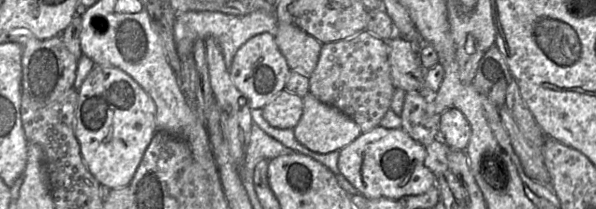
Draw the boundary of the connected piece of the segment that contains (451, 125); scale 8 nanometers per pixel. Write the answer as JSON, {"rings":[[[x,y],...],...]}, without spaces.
{"rings":[[[453,108],[440,115],[439,133],[450,149],[464,151],[471,136],[471,127],[464,114]]]}

